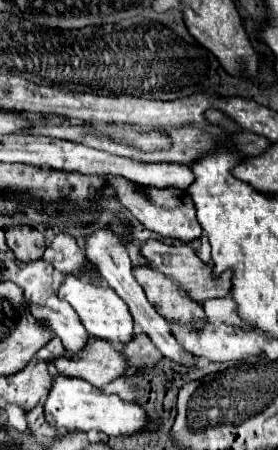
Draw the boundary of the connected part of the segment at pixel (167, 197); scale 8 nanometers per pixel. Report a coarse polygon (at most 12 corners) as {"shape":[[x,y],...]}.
{"shape":[[111,178],[115,196],[165,238],[201,238],[185,190],[151,190]]}

